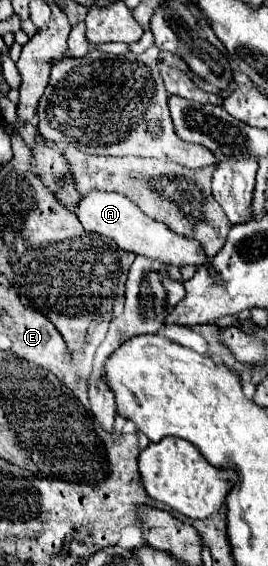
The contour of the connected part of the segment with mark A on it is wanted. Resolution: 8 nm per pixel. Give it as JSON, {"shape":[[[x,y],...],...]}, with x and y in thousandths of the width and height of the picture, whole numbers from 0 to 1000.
{"shape":[[[351,336],[321,346],[306,346],[306,353],[291,360],[291,389],[306,392],[321,410],[351,410],[388,420],[410,420],[470,445],[575,456],[619,470],[642,466],[657,473],[679,473],[694,466],[716,466],[731,473],[769,470],[784,477],[784,484],[806,484],[806,477],[784,466],[784,456],[761,449],[761,442],[731,420],[649,413],[612,392],[590,392],[590,389],[545,382],[493,353],[478,353],[470,346],[455,346],[440,339]]]}

